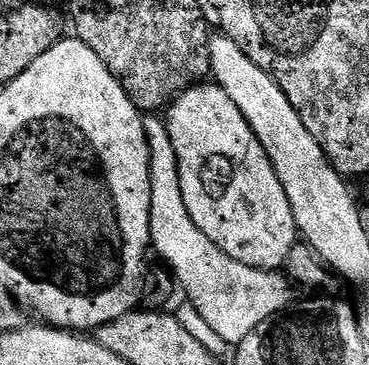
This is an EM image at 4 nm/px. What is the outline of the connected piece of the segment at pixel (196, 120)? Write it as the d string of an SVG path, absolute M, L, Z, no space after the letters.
M200 83L184 90L170 102L165 120L169 139L173 139L173 151L177 151L181 195L196 227L210 241L217 243L225 255L237 259L237 263L272 271L283 267L290 249L297 243L293 207L289 207L289 195L285 195L285 187L281 187L281 179L277 179L277 171L273 171L265 147L261 147L257 135L253 135L237 103L225 95L221 86Z

